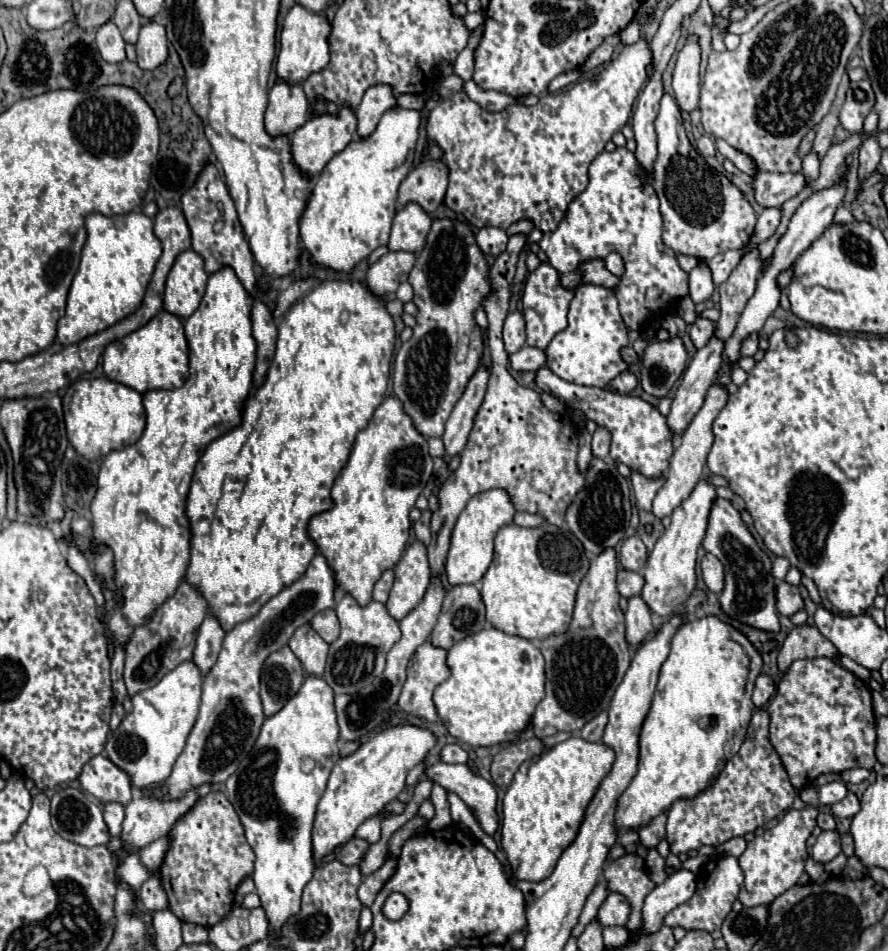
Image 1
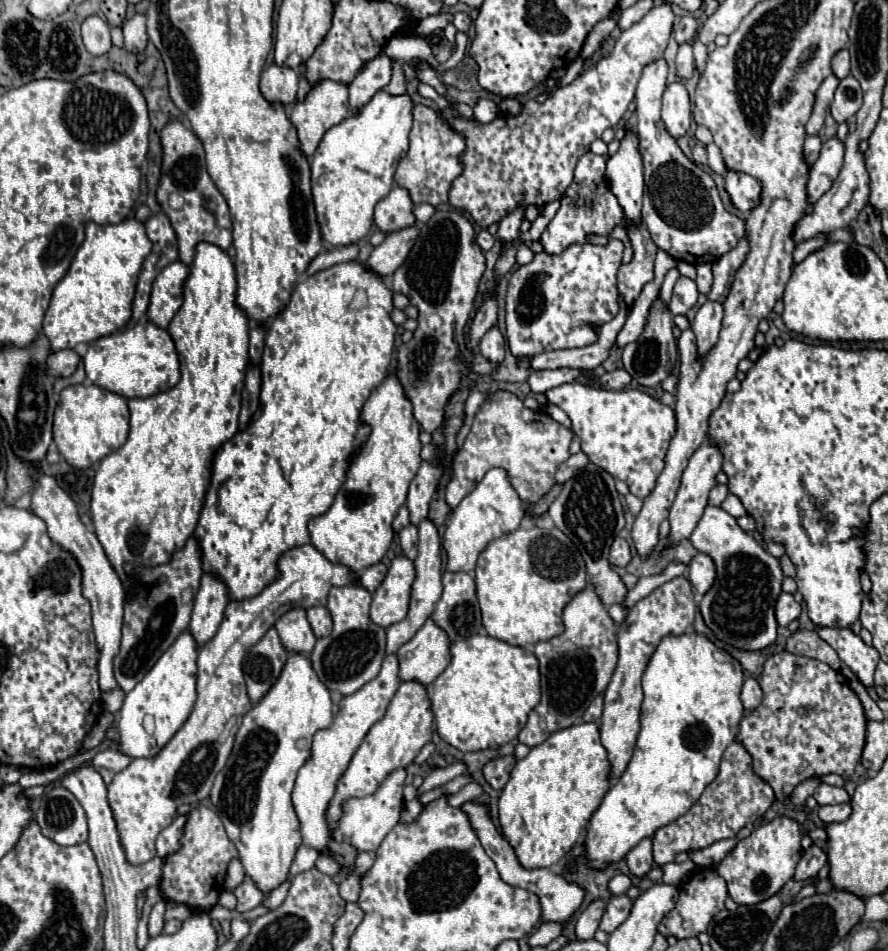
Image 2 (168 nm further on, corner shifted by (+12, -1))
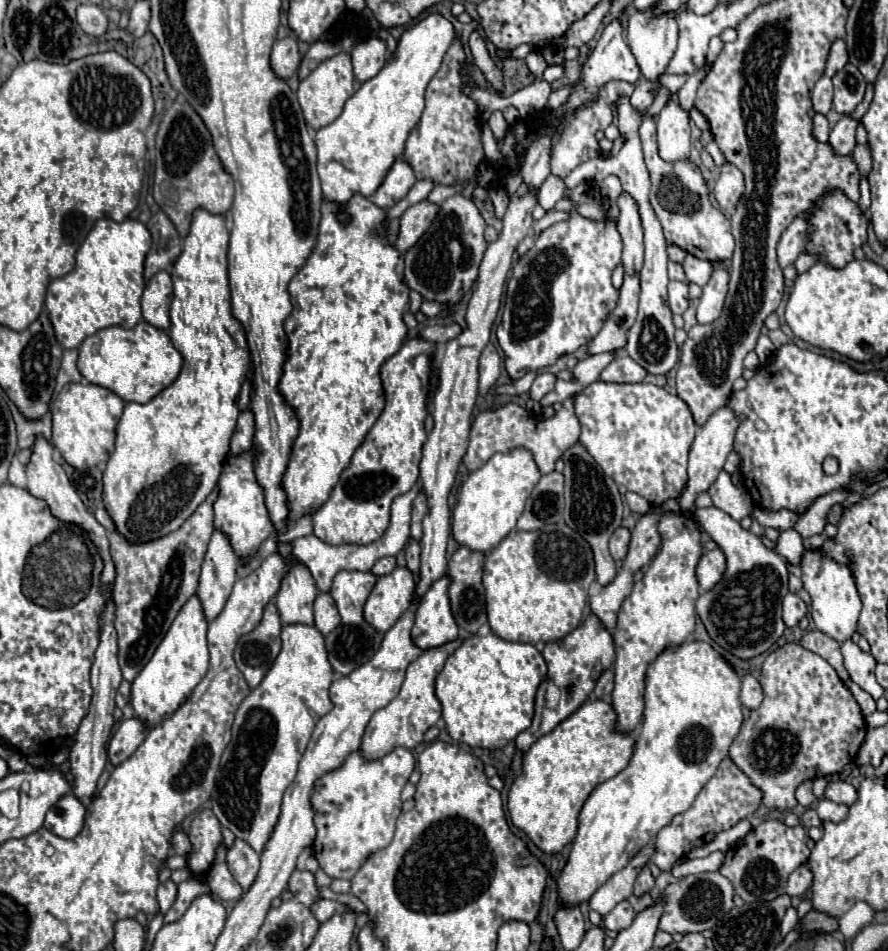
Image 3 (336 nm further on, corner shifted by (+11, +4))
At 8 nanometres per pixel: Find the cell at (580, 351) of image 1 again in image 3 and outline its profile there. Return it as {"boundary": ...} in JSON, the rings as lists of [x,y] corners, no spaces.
{"boundary":[[[540,372],[534,382],[532,382],[532,388],[530,388],[530,398],[534,400],[540,400],[544,394],[548,394],[556,384],[556,376],[550,374],[550,372]]]}

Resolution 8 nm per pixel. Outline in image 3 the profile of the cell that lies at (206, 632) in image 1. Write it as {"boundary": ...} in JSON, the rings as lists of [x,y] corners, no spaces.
{"boundary":[[[216,530],[208,544],[196,592],[208,622],[212,622],[222,612],[232,592],[232,586],[238,578],[236,568],[238,568],[238,558],[230,548],[228,538]]]}

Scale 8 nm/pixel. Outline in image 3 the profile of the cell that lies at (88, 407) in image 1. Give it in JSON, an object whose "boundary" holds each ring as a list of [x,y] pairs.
{"boundary":[[[66,384],[50,408],[52,442],[70,466],[78,470],[94,468],[96,464],[106,462],[112,454],[116,440],[116,424],[123,409],[124,400],[112,390],[106,390],[96,384]]]}

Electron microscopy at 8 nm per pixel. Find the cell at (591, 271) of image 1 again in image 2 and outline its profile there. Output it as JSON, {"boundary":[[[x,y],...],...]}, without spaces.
{"boundary":[[[609,239],[607,245],[573,243],[559,255],[537,253],[527,265],[515,269],[507,289],[507,345],[513,357],[531,359],[543,351],[575,349],[599,339],[599,327],[619,313],[617,269],[621,267],[623,243]]]}

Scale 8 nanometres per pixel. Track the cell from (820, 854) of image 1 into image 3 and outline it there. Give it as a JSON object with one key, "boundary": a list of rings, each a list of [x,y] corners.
{"boundary":[[[802,864],[798,870],[794,870],[788,878],[788,886],[786,886],[786,892],[790,896],[804,896],[808,886],[812,884],[812,872],[806,864]]]}

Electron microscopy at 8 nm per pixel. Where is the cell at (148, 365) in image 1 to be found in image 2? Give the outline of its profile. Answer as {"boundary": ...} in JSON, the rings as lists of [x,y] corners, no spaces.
{"boundary":[[[151,321],[135,323],[129,329],[93,341],[83,357],[83,365],[95,385],[123,395],[125,399],[151,397],[175,387],[181,379],[179,357],[171,335]]]}

